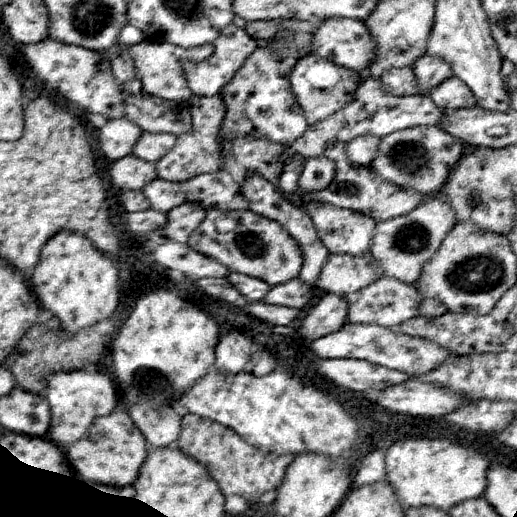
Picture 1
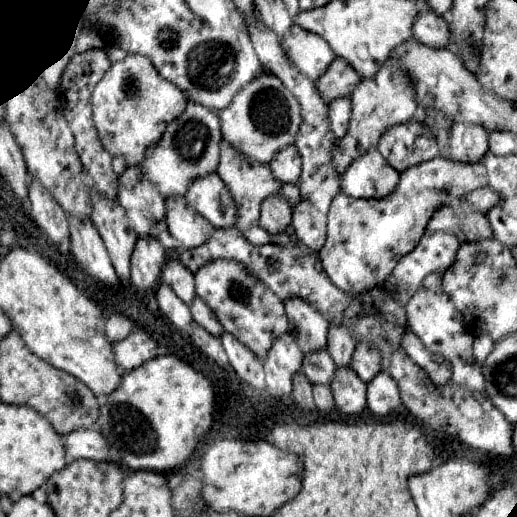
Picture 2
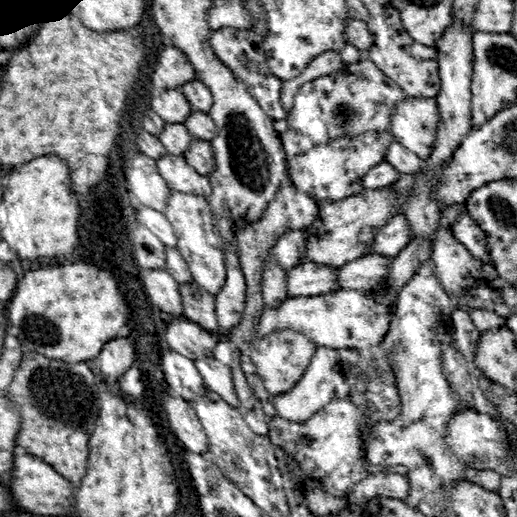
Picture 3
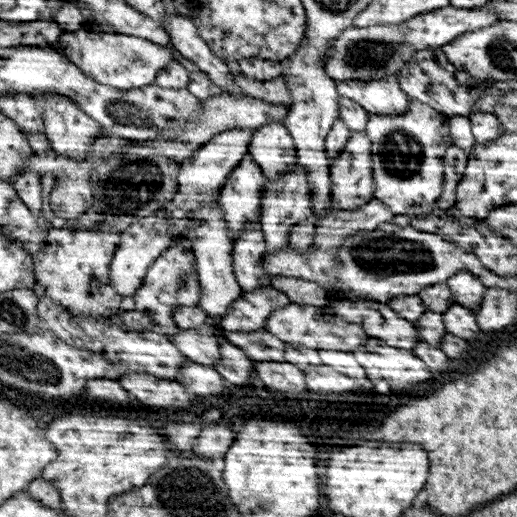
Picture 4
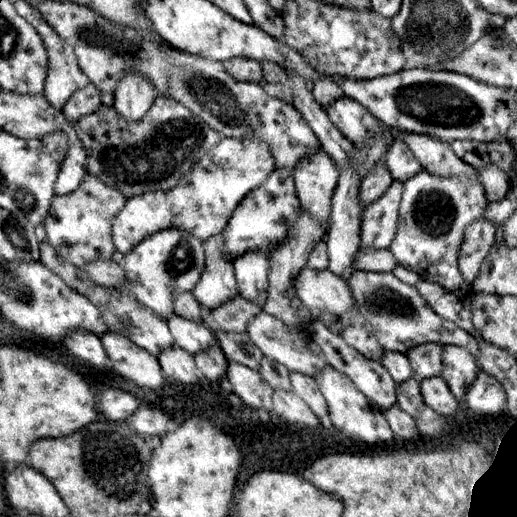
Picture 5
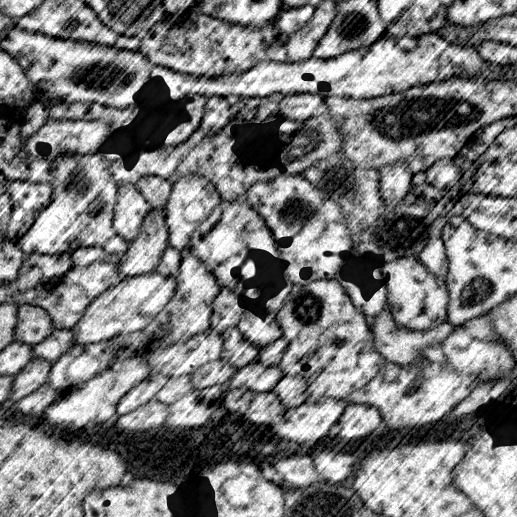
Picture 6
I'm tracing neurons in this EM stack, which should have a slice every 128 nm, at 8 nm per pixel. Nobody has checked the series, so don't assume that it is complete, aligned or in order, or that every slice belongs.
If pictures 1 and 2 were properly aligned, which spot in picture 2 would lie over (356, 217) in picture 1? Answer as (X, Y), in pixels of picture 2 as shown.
(226, 181)

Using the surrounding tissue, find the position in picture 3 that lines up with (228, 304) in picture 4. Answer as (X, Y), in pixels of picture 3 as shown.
(238, 314)

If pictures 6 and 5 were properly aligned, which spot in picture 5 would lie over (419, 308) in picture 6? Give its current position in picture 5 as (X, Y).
(75, 234)

